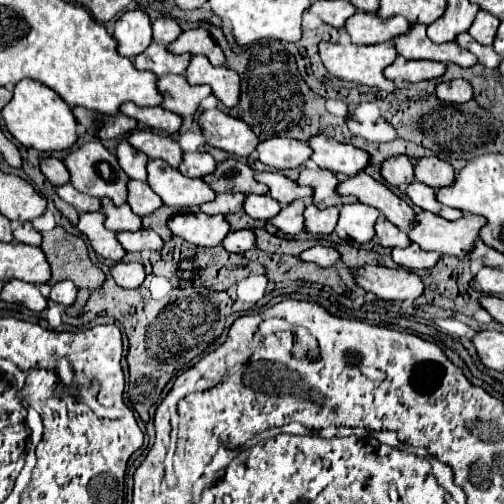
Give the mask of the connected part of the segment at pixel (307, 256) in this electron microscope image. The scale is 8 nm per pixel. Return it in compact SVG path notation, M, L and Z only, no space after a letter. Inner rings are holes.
M313 246L313 248L305 250L299 258L305 262L315 262L315 264L327 268L327 266L333 266L341 258L341 254L333 246Z

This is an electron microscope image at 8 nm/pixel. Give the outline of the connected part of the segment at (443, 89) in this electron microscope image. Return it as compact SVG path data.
M451 80L451 82L441 82L435 86L435 96L439 100L445 102L453 102L453 104L461 104L473 98L473 90L469 86L469 82L465 80Z

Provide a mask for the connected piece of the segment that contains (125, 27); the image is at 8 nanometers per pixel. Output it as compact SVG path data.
M143 10L123 12L117 22L113 36L119 44L119 54L125 58L135 58L145 52L151 44L151 20Z

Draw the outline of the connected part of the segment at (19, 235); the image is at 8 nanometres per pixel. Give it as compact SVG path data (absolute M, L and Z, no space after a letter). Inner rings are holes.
M21 222L21 224L17 224L17 228L13 230L13 238L15 238L17 242L31 244L31 246L39 246L39 244L41 244L41 234L31 226L31 222Z

